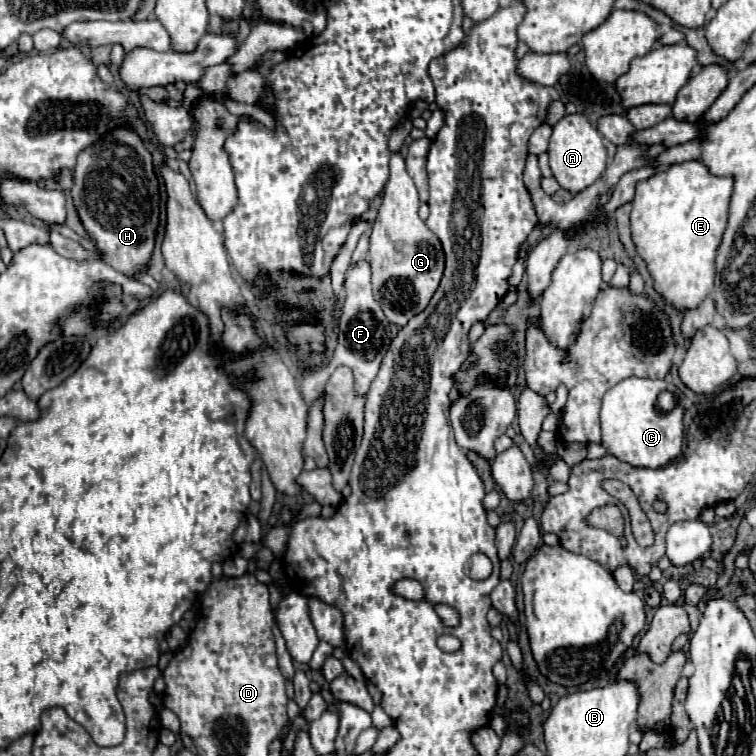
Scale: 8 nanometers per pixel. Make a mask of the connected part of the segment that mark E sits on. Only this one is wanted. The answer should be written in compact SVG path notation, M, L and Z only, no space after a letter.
M685 161L681 165L671 165L665 173L657 173L649 181L637 185L631 211L631 235L637 253L647 265L647 271L653 277L653 287L661 299L675 307L677 311L687 311L699 307L703 299L713 293L715 277L715 253L721 243L721 233L725 231L729 201L733 193L731 177L715 177L701 161Z

